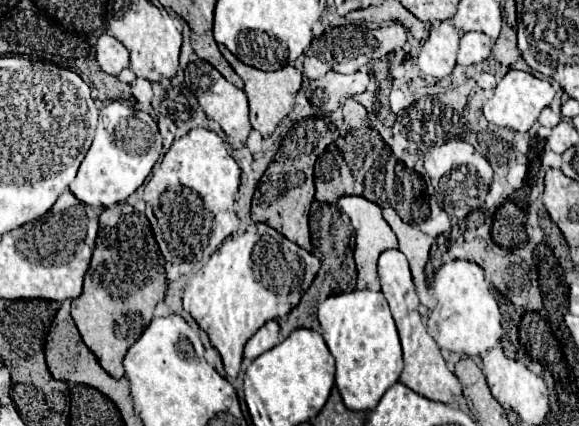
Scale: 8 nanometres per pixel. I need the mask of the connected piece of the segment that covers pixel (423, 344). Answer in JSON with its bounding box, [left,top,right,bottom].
[379,250,461,406]

